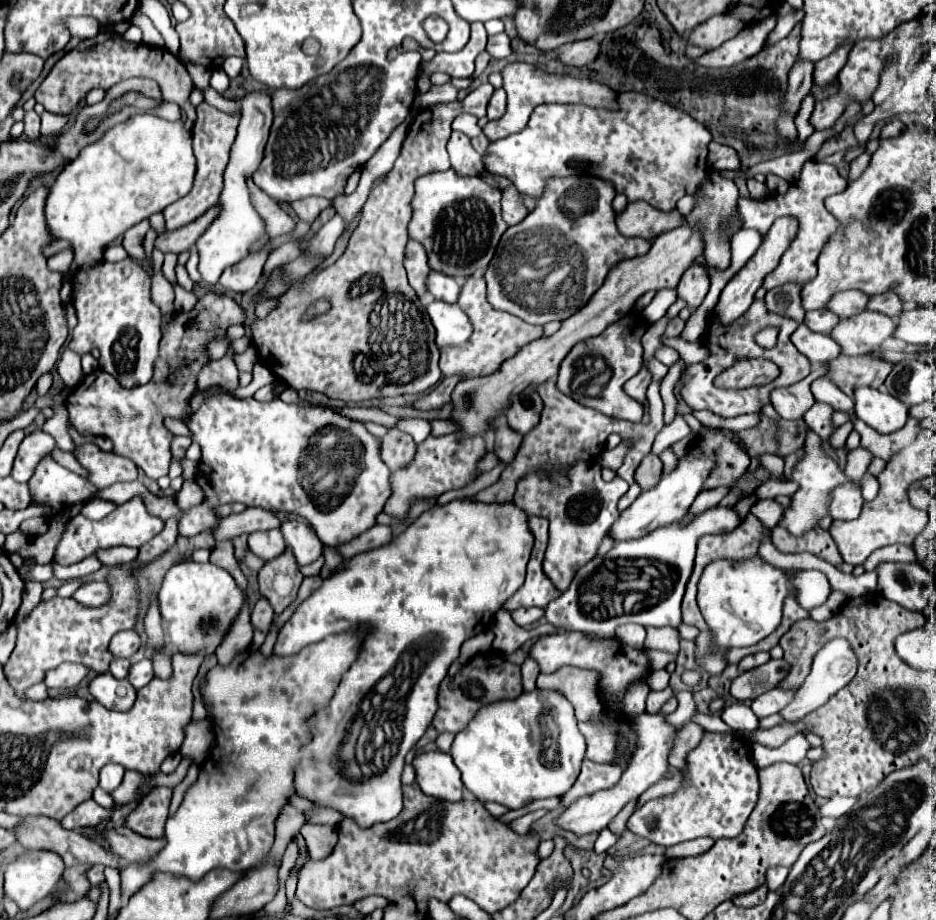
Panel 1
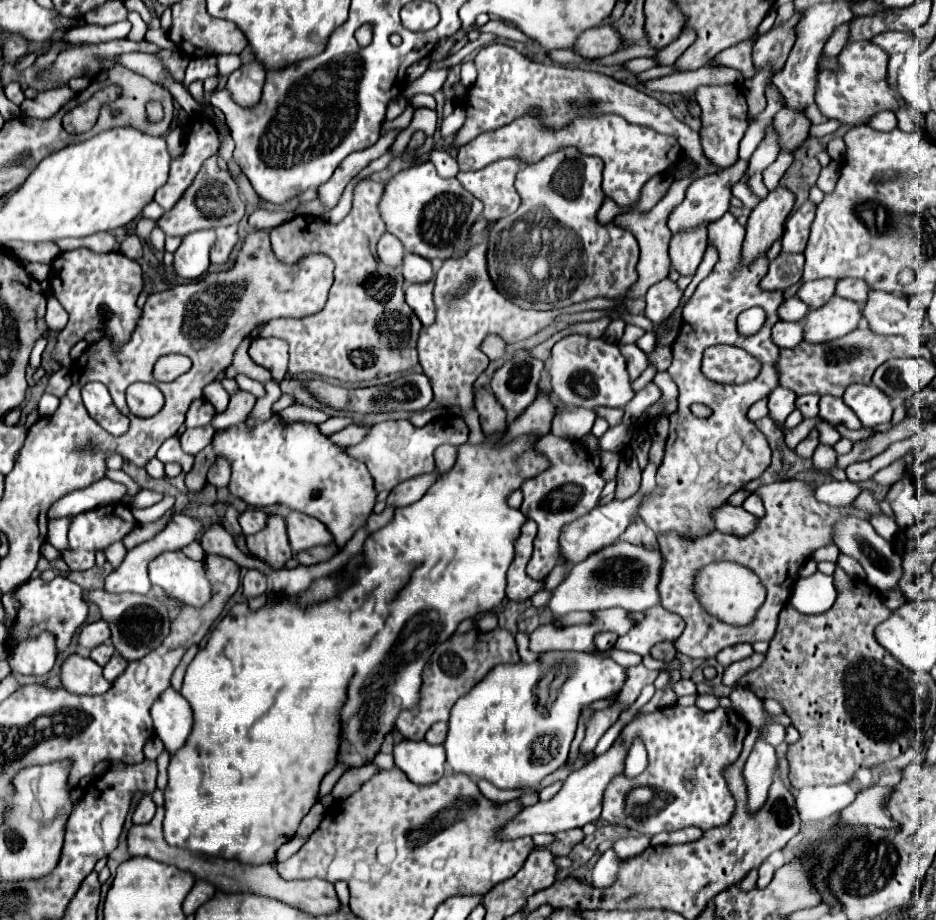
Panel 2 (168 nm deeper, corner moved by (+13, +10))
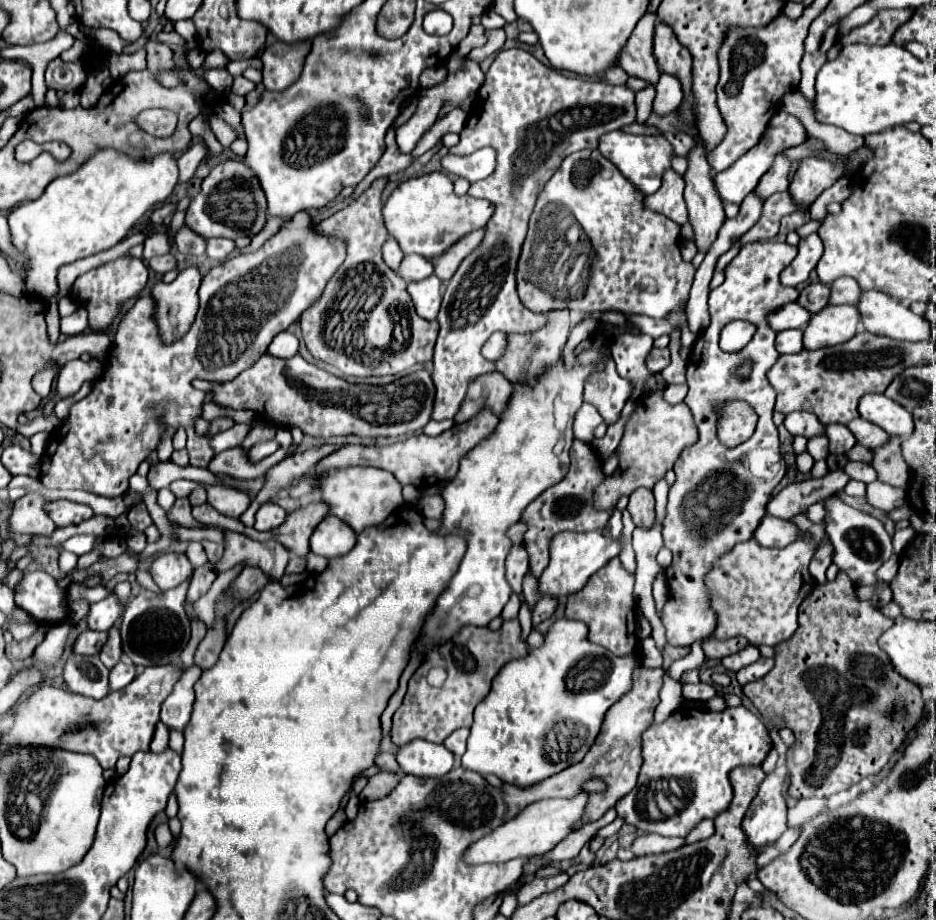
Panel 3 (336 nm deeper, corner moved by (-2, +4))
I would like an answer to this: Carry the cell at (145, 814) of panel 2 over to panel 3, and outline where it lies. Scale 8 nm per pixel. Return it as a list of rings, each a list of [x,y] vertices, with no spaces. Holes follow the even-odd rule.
[[[159,824],[157,830],[155,830],[155,838],[157,838],[159,848],[161,848],[161,850],[167,850],[167,846],[169,846],[171,840],[173,840],[173,836],[171,836],[171,832],[169,832],[169,826],[167,826],[167,824]]]

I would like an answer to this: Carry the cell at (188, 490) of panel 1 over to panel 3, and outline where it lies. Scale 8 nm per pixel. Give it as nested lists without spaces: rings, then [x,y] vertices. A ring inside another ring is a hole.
[[[59,500],[59,502],[47,502],[43,506],[49,514],[49,518],[55,522],[57,528],[79,524],[83,520],[89,520],[93,516],[93,510],[85,504],[69,502],[69,500]]]

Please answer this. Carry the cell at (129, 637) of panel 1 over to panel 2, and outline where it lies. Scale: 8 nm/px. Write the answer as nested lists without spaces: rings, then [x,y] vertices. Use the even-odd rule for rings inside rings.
[[[104,620],[86,624],[78,636],[78,642],[84,648],[96,648],[98,644],[104,644],[108,640],[110,640],[110,628],[108,628],[108,624],[104,624]]]

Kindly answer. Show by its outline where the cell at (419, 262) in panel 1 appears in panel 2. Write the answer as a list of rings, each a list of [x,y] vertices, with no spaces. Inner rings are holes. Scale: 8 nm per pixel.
[[[388,232],[380,238],[378,242],[378,256],[384,264],[392,266],[392,268],[400,268],[400,260],[404,258],[406,250],[400,244],[400,240],[396,240],[396,236],[390,236]]]

